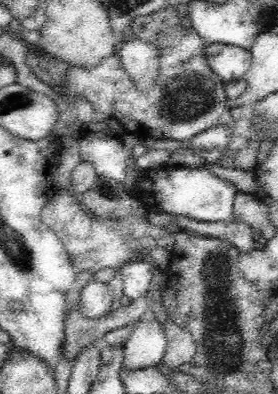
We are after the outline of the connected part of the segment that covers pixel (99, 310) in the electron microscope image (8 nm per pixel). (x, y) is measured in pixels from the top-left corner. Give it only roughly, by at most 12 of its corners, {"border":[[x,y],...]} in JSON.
{"border":[[89,281],[78,311],[103,318],[113,310],[114,294],[103,282]]}

